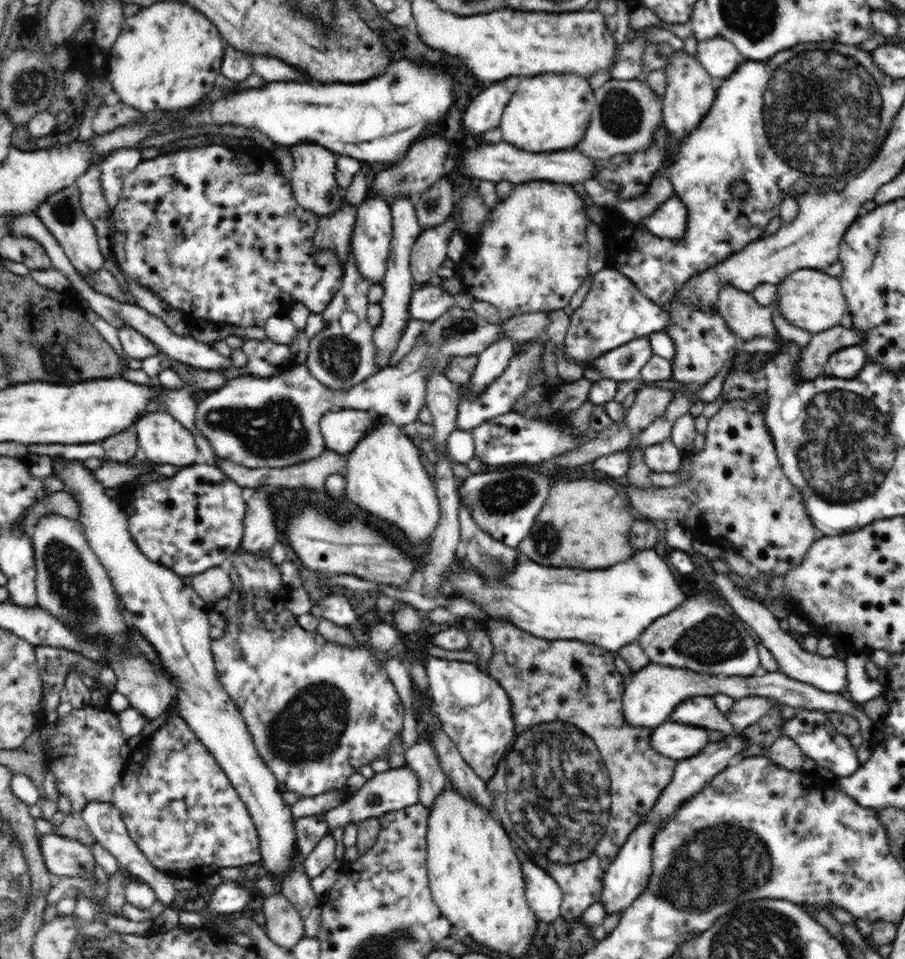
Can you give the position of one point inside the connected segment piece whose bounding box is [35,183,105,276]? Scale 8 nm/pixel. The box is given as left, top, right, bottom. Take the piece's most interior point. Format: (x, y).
(61, 213)

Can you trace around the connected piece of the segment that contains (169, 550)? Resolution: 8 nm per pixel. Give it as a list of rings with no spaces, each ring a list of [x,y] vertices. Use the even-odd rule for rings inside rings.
[[[198,462],[183,467],[171,478],[140,483],[134,492],[122,494],[119,500],[122,500],[122,510],[127,518],[130,535],[142,554],[180,577],[195,576],[209,568],[220,566],[230,554],[240,549],[247,502],[242,498],[242,487],[218,467]]]

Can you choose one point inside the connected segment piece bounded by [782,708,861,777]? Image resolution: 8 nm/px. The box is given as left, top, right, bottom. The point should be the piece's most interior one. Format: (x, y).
(812, 730)

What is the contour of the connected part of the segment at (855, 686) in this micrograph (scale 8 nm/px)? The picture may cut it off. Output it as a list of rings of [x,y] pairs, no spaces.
[[[866,652],[844,658],[848,674],[848,687],[845,695],[858,705],[862,705],[872,698],[887,695],[887,688],[866,673],[868,658]]]

